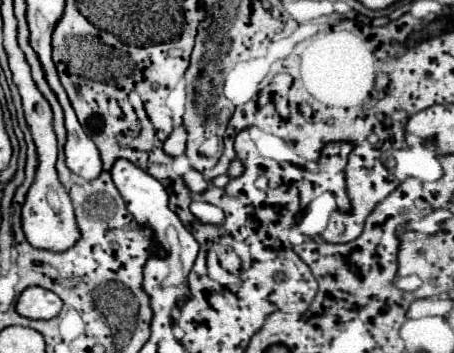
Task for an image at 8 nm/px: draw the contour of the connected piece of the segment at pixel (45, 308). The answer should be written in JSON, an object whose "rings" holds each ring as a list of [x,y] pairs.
{"rings":[[[27,287],[17,299],[17,313],[29,319],[45,321],[59,315],[63,309],[63,301],[49,289],[43,287]]]}

